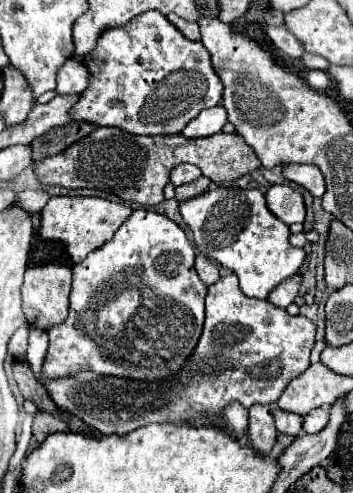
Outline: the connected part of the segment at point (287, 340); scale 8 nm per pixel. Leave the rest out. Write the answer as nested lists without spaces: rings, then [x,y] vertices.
[[[224,275],[208,287],[206,323],[198,349],[182,375],[168,387],[134,383],[130,379],[114,379],[82,371],[78,375],[46,381],[48,393],[60,409],[78,413],[92,429],[104,435],[124,435],[152,421],[180,423],[194,419],[194,425],[204,423],[204,413],[216,415],[230,401],[240,401],[244,407],[254,403],[276,403],[284,387],[310,365],[316,325],[302,315],[288,315],[286,309],[272,305],[266,299],[252,299],[238,287],[236,275]]]

